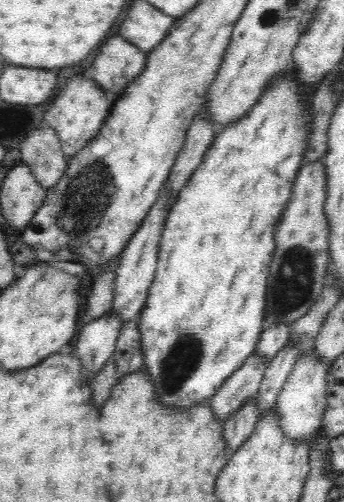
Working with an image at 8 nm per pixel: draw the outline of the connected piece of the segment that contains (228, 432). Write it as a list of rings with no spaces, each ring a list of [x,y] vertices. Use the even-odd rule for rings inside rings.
[[[251,396],[238,407],[238,410],[231,412],[222,424],[222,434],[227,448],[231,448],[231,452],[238,448],[239,444],[252,434],[259,420],[259,404],[256,396]]]

